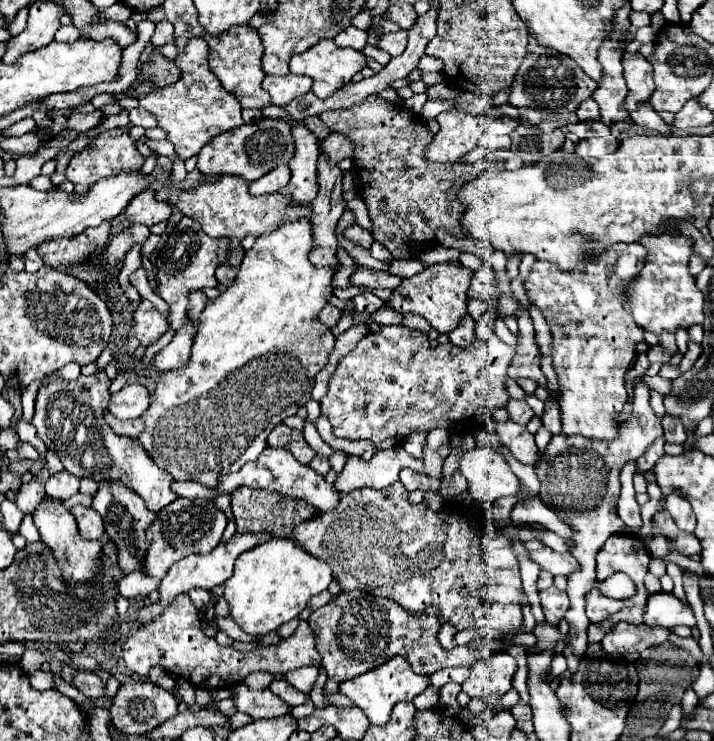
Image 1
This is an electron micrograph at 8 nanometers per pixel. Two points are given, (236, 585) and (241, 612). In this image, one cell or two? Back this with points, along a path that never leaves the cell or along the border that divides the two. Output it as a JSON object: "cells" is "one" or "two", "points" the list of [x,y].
{"cells":"one","points":[[240,599]]}

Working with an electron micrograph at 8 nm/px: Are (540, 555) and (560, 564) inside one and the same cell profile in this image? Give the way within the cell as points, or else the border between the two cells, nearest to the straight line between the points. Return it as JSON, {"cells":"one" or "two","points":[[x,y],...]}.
{"cells":"one","points":[[550,559]]}

